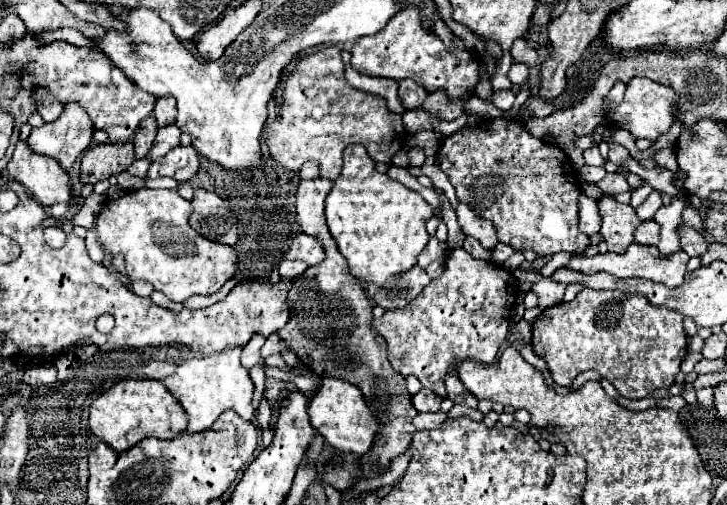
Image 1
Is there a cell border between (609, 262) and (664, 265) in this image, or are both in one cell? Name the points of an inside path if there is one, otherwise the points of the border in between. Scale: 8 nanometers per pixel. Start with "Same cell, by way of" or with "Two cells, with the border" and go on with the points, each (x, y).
Same cell, by way of (636, 265)

